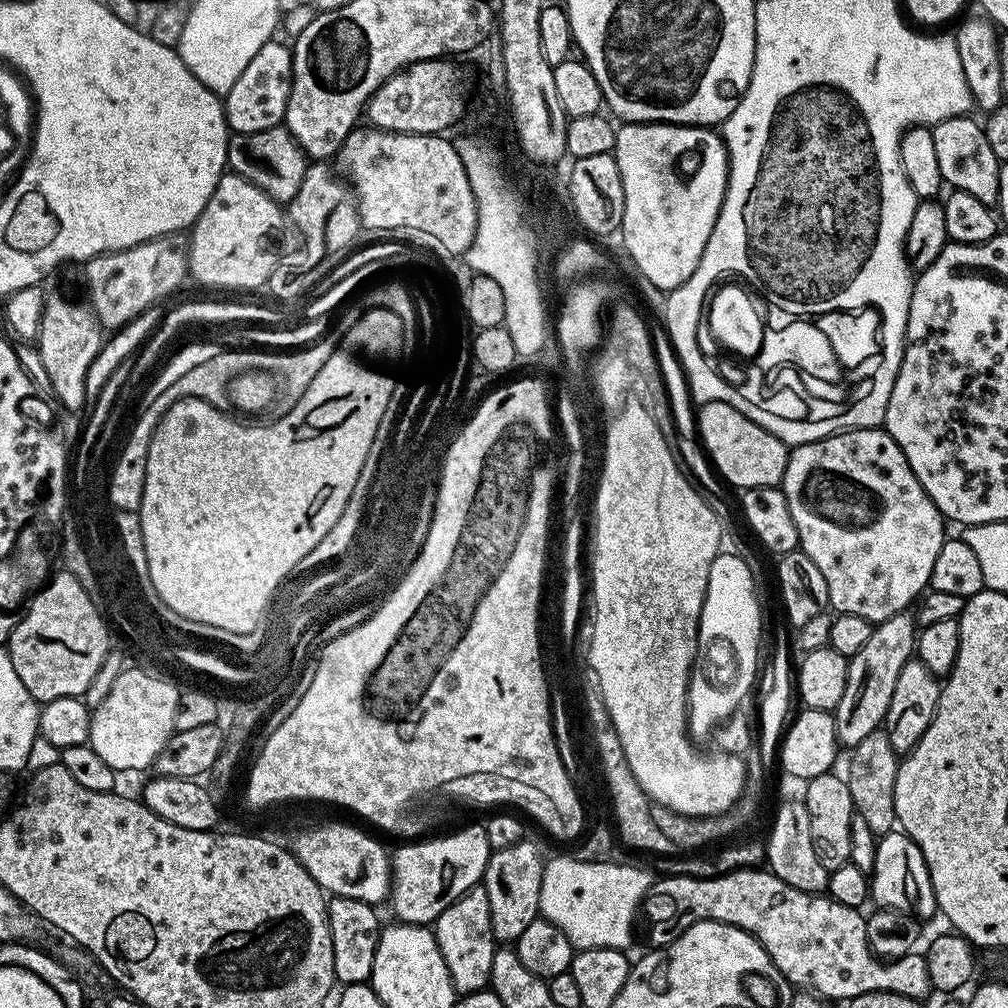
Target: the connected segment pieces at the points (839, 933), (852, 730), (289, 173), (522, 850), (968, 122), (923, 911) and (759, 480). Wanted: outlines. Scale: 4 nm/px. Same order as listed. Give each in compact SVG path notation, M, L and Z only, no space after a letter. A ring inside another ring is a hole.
M759 867L739 868L737 872L727 872L705 880L689 876L665 876L657 879L649 888L644 895L642 908L643 911L660 912L653 918L652 929L648 932L649 938L656 940L652 942L677 940L690 925L698 923L699 920L717 920L723 924L732 924L739 931L750 933L764 947L766 954L770 954L774 966L780 975L788 979L789 984L828 1002L847 1002L858 994L871 992L893 992L923 1001L924 995L933 991L926 962L919 951L913 950L904 956L881 959L868 946L868 922L861 909L842 906L837 900L824 894L794 890L794 886L782 882L782 878L778 878L771 870L761 870Z
M911 611L894 614L894 618L886 618L875 625L866 641L866 646L858 650L848 661L848 677L846 691L842 694L842 702L834 709L836 717L836 738L845 749L851 750L862 742L862 738L874 734L883 725L886 714L890 710L890 698L894 698L894 686L898 683L898 674L902 674L902 666L913 659L918 639L916 617Z
M277 126L254 134L237 132L228 137L227 167L235 175L249 180L281 206L288 206L302 184L310 161L287 128Z
M531 839L519 840L514 846L495 849L489 855L488 865L484 871L482 887L486 890L486 898L490 898L490 926L492 934L500 942L515 942L540 916L540 891L542 890L542 874L546 863L545 857L540 857L540 852L530 842Z
M965 114L935 121L932 137L934 138L934 150L938 150L938 170L949 189L974 194L974 198L978 198L978 202L992 206L1000 199L1001 161L996 159L994 150L990 150L990 142L986 142L986 134L981 121L979 119L971 120L972 118L971 115Z
M893 830L879 837L876 845L876 857L874 858L874 870L870 874L870 896L873 901L877 900L880 908L893 908L896 912L906 912L910 916L925 918L924 916L936 916L936 895L930 882L928 867L924 861L922 850L902 830Z
M710 402L699 405L700 436L704 439L703 451L721 477L725 476L736 490L777 487L786 474L786 462L790 451L770 430L758 426L746 414L734 410L726 402ZM716 463L716 464L715 464ZM720 472L721 473L720 473Z

